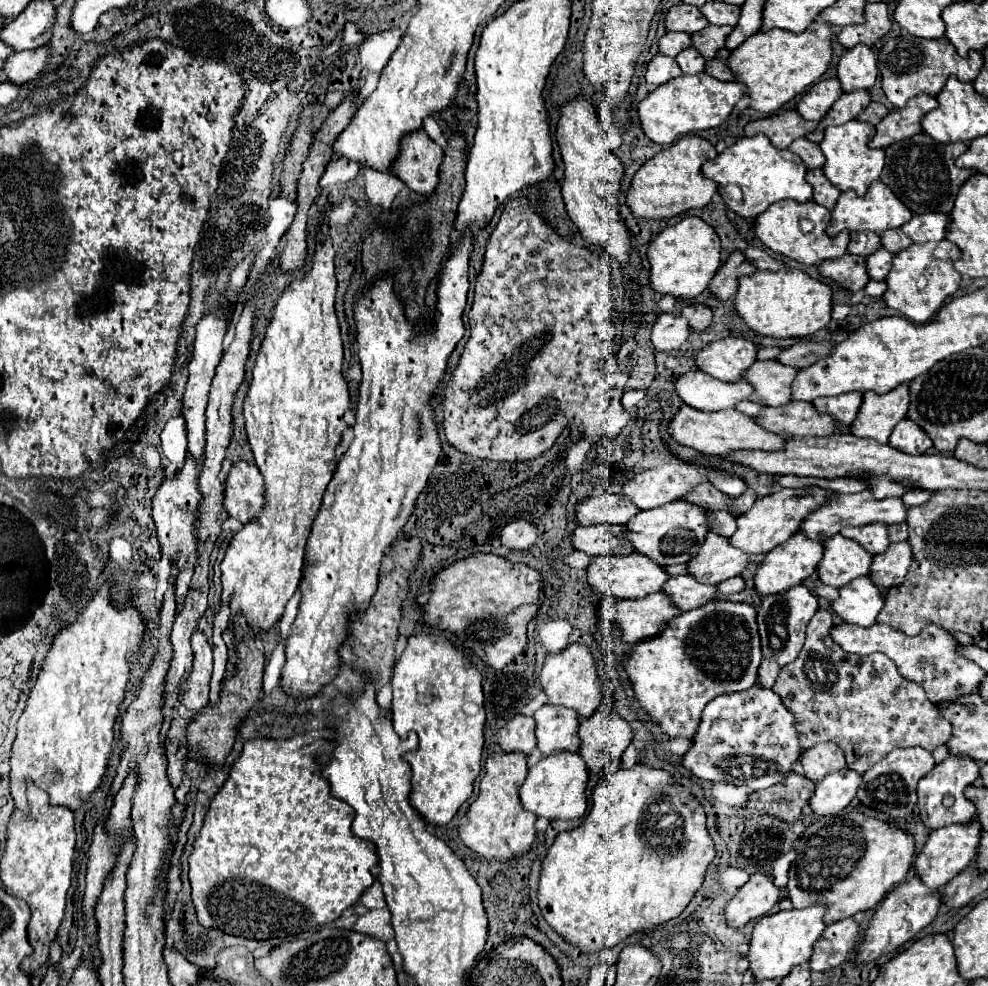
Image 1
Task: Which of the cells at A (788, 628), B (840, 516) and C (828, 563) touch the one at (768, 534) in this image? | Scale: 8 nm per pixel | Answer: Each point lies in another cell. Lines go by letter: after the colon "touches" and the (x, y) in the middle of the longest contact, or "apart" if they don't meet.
A: apart
B: touches (811, 511)
C: apart

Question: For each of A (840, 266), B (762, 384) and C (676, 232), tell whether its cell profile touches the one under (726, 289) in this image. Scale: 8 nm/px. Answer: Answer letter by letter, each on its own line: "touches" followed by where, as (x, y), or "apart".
A: apart
B: apart
C: touches (714, 274)

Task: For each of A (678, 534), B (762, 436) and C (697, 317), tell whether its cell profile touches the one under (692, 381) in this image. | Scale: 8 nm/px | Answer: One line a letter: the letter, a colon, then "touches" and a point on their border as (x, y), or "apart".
A: apart
B: touches (706, 411)
C: apart

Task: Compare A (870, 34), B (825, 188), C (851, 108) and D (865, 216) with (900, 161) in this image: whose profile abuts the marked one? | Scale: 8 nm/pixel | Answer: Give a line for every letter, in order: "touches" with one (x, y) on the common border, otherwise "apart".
A: apart
B: apart
C: apart
D: touches (896, 196)

